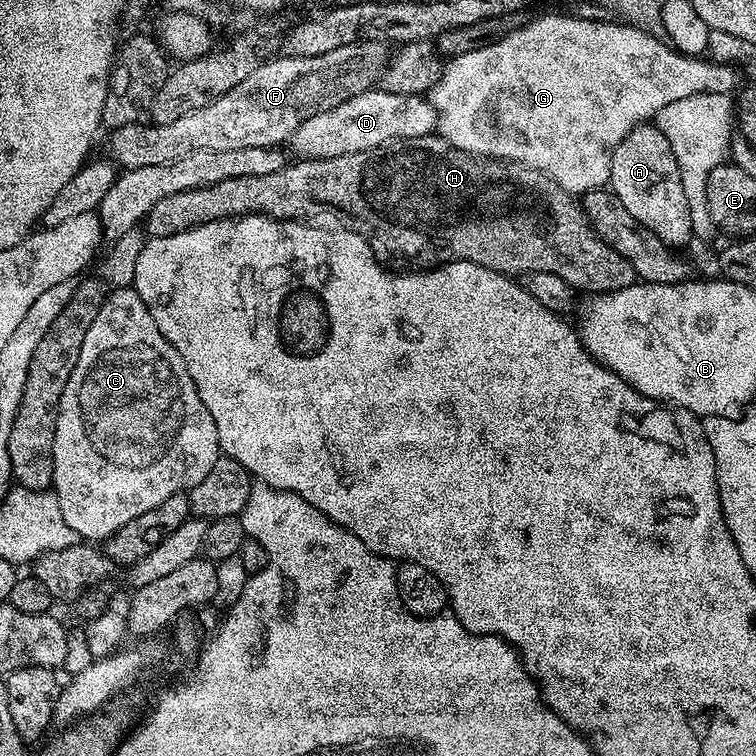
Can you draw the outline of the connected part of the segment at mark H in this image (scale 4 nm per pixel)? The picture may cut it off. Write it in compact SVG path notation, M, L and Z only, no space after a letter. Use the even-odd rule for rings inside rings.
M439 134L406 138L405 140L391 140L382 146L374 146L370 150L362 150L354 154L342 154L338 158L322 158L321 160L300 158L295 162L297 164L285 163L284 168L274 174L258 174L246 178L226 178L226 182L214 182L214 186L191 188L190 190L182 190L178 194L169 194L166 198L158 198L158 202L154 202L154 206L150 206L148 215L142 221L143 231L149 237L166 238L170 234L178 234L188 228L202 226L206 222L234 220L238 216L247 216L249 214L269 216L271 220L303 221L305 218L311 217L308 215L311 214L312 207L315 204L321 204L337 220L335 223L343 231L357 232L370 246L370 250L376 255L376 259L384 266L392 266L388 264L394 263L395 260L409 260L412 263L409 265L420 270L427 270L439 264L449 264L452 260L461 260L462 262L474 262L478 266L486 266L486 270L503 272L505 276L513 278L523 277L525 272L558 274L558 278L562 278L562 282L568 285L569 288L573 290L581 288L584 294L613 292L637 283L634 266L630 266L630 262L626 258L622 258L622 254L618 254L618 250L614 250L605 240L601 240L597 236L591 224L588 223L588 217L584 215L583 207L578 203L577 197L553 182L548 177L547 172L540 172L536 168L526 168L503 160L490 160L479 156L471 156L469 152L458 150L453 144L446 142L443 136Z

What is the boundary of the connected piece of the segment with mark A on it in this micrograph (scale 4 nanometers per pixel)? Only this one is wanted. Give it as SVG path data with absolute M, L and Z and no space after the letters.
M645 122L636 125L612 149L608 184L612 195L618 198L618 202L622 202L622 206L626 206L626 210L630 210L630 215L638 218L638 222L642 226L646 226L646 230L650 230L650 234L654 234L669 248L680 250L683 244L693 242L690 208L687 206L678 162L675 160L670 144L665 140L662 130L657 128L655 123Z

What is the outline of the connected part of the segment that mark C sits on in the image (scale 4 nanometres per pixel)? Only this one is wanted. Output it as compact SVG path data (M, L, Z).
M135 287L112 288L104 297L102 310L98 310L98 318L94 318L90 330L86 330L86 342L82 342L82 354L78 354L78 362L74 366L74 374L70 374L70 382L66 382L66 390L62 390L62 402L58 422L54 430L54 478L52 488L62 508L62 515L67 525L76 530L81 541L103 542L108 540L126 522L134 522L138 514L146 514L146 510L154 510L154 506L162 506L170 494L187 493L198 482L214 470L214 462L222 455L218 442L218 430L214 426L214 418L210 418L210 410L198 398L198 390L194 390L194 382L186 370L186 362L182 362L182 354L158 330L158 322L150 318L150 310L146 310L146 302L135 290Z

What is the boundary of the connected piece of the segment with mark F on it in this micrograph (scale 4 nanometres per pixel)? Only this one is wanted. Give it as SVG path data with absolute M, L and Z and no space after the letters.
M382 40L350 42L350 46L338 46L338 50L329 50L316 58L277 55L277 60L270 58L258 66L250 78L242 78L234 90L226 90L222 98L214 98L214 102L202 106L202 110L193 110L175 122L137 122L111 129L107 133L107 155L113 165L127 170L173 164L198 150L246 150L246 146L283 145L283 140L285 143L306 118L369 91L388 65L389 55L389 45Z

